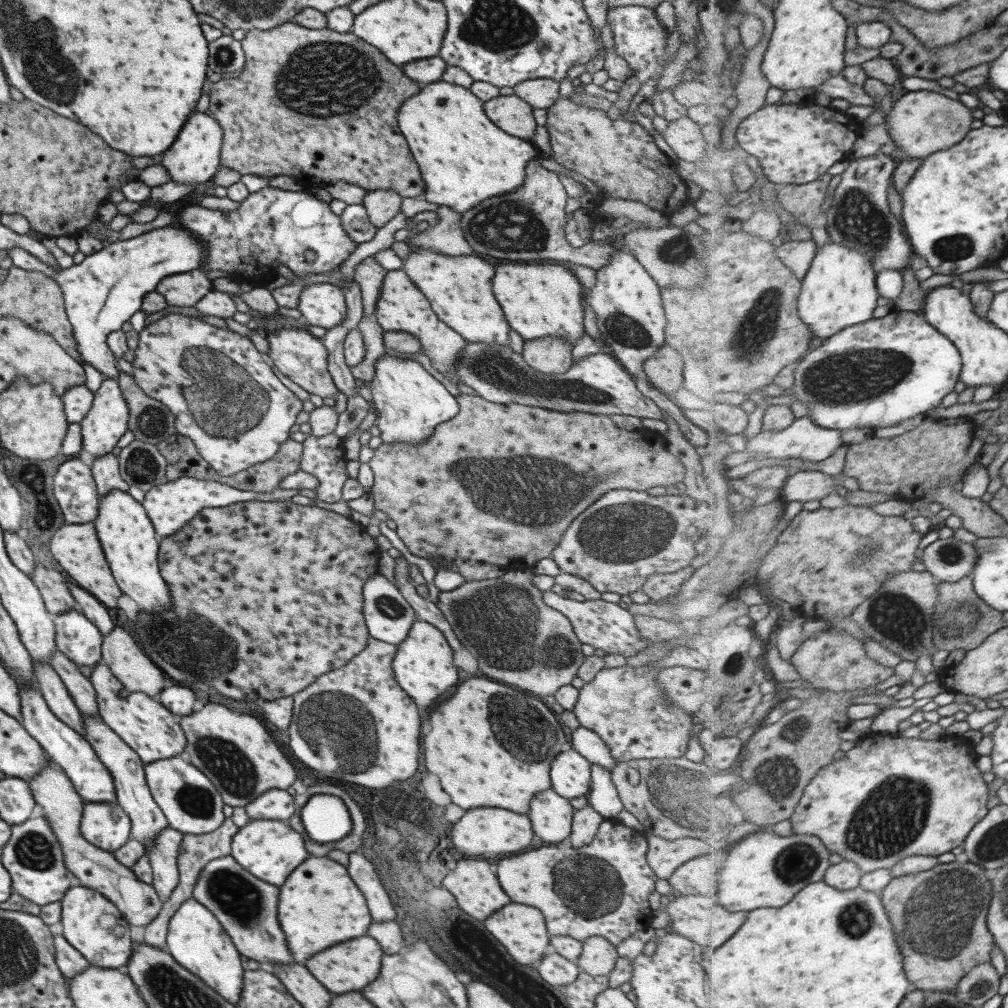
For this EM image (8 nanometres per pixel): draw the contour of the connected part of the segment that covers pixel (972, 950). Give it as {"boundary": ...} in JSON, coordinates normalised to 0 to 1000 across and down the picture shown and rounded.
{"boundary":[[[944,854],[932,856],[924,863],[886,871],[877,881],[875,894],[884,915],[888,916],[888,923],[892,925],[892,936],[896,946],[900,948],[899,965],[910,981],[920,985],[946,983],[963,961],[983,952],[985,935],[988,935],[979,915],[980,903],[983,903],[983,894],[987,887],[983,870],[983,863],[976,862],[975,859]]]}

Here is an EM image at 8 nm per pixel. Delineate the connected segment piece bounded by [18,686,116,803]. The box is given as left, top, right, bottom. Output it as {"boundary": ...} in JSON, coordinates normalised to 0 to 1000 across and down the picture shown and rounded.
{"boundary":[[[18,681],[18,689],[21,720],[41,739],[47,754],[55,757],[68,771],[74,788],[86,797],[115,797],[112,773],[102,757],[98,756],[89,738],[48,703],[38,682]]]}

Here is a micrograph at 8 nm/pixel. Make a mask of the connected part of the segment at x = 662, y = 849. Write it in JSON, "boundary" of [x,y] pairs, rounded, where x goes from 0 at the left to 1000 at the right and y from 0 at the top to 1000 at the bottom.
{"boundary":[[[649,826],[641,827],[642,857],[651,871],[663,873],[664,868],[682,852],[689,851],[699,845],[706,845],[712,836],[695,832],[660,833]]]}

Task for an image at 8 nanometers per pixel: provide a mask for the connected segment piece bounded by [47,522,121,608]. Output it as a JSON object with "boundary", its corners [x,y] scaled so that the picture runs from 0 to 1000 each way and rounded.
{"boundary":[[[92,518],[61,522],[47,541],[52,554],[57,557],[63,567],[66,567],[78,583],[84,583],[84,587],[91,589],[102,601],[115,602],[116,593],[120,591],[120,588],[112,575],[112,571],[110,571],[110,567],[108,567]]]}

